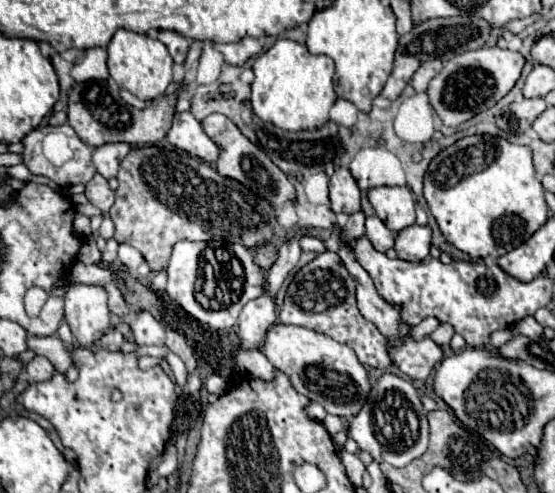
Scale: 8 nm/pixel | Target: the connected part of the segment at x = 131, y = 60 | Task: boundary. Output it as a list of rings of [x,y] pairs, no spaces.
[[[118,29],[112,41],[108,43],[108,69],[110,77],[118,83],[120,89],[130,91],[142,101],[162,97],[168,83],[172,81],[172,57],[168,49],[158,39],[126,29]]]

